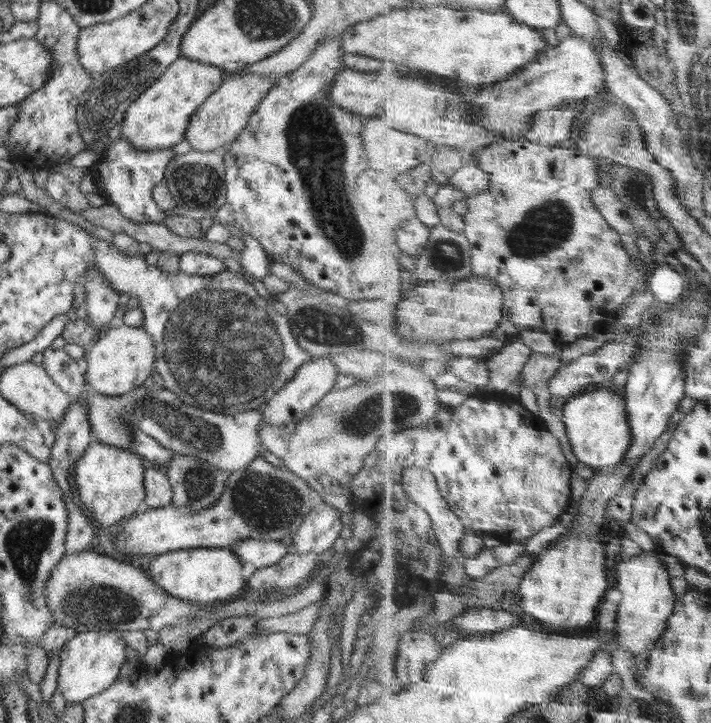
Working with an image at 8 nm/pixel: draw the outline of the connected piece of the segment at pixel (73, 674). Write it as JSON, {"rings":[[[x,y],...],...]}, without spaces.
{"rings":[[[117,630],[79,632],[60,649],[60,668],[56,678],[56,689],[60,689],[66,702],[81,703],[100,694],[118,679],[122,664],[126,662],[126,648],[122,632]]]}

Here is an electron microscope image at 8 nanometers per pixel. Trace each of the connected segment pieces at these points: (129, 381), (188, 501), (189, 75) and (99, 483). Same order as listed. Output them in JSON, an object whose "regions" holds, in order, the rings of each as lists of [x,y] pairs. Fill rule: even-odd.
{"regions":[[[[121,323],[104,332],[92,346],[88,346],[84,358],[87,362],[84,374],[88,387],[96,390],[96,394],[108,397],[123,396],[143,386],[156,370],[156,349],[152,335],[142,327],[132,328]]],[[[174,453],[166,466],[166,475],[174,487],[172,506],[188,507],[192,511],[208,508],[222,494],[229,474],[216,465],[194,456]]],[[[180,55],[152,86],[124,110],[120,137],[128,139],[136,148],[148,151],[173,147],[183,141],[192,114],[223,80],[224,71],[221,68]]],[[[98,440],[92,441],[86,452],[80,456],[73,468],[73,474],[76,479],[76,488],[80,495],[80,502],[86,514],[92,514],[92,520],[100,523],[102,529],[113,529],[122,520],[132,517],[137,511],[144,508],[144,470],[147,463],[133,449],[122,449]]]]}

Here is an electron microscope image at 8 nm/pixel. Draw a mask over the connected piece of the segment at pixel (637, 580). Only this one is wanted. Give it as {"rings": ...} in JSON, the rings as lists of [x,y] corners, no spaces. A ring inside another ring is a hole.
{"rings":[[[656,550],[632,556],[628,562],[621,562],[617,570],[617,588],[623,592],[623,600],[614,641],[618,642],[620,648],[632,652],[636,658],[644,651],[656,648],[660,637],[668,630],[679,598],[672,586],[672,574],[664,561],[656,555],[658,552]]]}

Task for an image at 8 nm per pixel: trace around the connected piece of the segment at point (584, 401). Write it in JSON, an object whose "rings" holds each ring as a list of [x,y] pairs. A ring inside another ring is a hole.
{"rings":[[[605,385],[595,387],[588,394],[567,400],[563,408],[562,417],[568,427],[568,438],[577,460],[590,466],[596,475],[600,472],[612,472],[616,465],[623,463],[634,444],[626,397],[613,391]]]}

